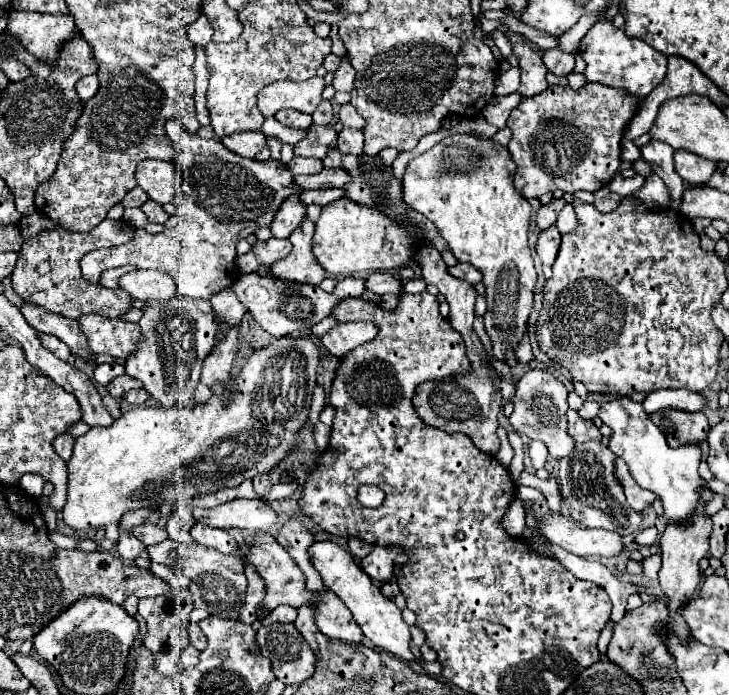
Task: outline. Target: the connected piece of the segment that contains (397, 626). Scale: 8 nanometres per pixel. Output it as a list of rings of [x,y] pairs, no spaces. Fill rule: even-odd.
[[[328,540],[314,542],[308,548],[308,554],[310,554],[312,566],[322,576],[324,586],[328,590],[332,590],[346,604],[346,608],[352,612],[354,622],[364,632],[364,636],[370,642],[374,642],[376,646],[396,654],[398,658],[412,662],[414,654],[410,652],[410,626],[404,622],[398,606],[392,600],[388,600],[386,596],[382,596],[380,588],[374,586],[374,582],[370,578],[366,578],[366,572],[354,562],[354,556],[348,550],[340,548],[336,542],[328,542]]]

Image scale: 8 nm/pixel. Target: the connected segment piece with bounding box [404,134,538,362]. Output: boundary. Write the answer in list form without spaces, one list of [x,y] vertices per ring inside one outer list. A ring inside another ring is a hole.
[[[450,134],[442,138],[432,150],[408,162],[404,172],[404,202],[426,216],[446,240],[448,248],[460,262],[472,264],[482,272],[482,284],[486,288],[488,310],[484,314],[484,328],[492,342],[492,352],[500,362],[506,362],[508,354],[516,350],[528,328],[528,316],[534,304],[536,268],[528,248],[528,226],[532,206],[528,200],[516,192],[512,184],[514,160],[508,148],[496,144],[490,138],[474,138],[468,134]]]

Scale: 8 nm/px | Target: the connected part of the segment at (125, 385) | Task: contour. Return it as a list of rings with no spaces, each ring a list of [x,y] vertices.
[[[124,374],[124,376],[116,376],[106,388],[108,388],[108,392],[112,394],[112,396],[122,396],[126,390],[130,390],[130,388],[140,388],[142,384],[136,380],[136,378],[130,378],[128,374]]]

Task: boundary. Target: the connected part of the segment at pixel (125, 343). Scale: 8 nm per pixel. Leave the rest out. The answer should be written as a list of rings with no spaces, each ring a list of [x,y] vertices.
[[[86,314],[78,318],[78,324],[82,326],[82,334],[86,334],[90,352],[124,360],[136,350],[140,338],[136,324],[98,314]]]

